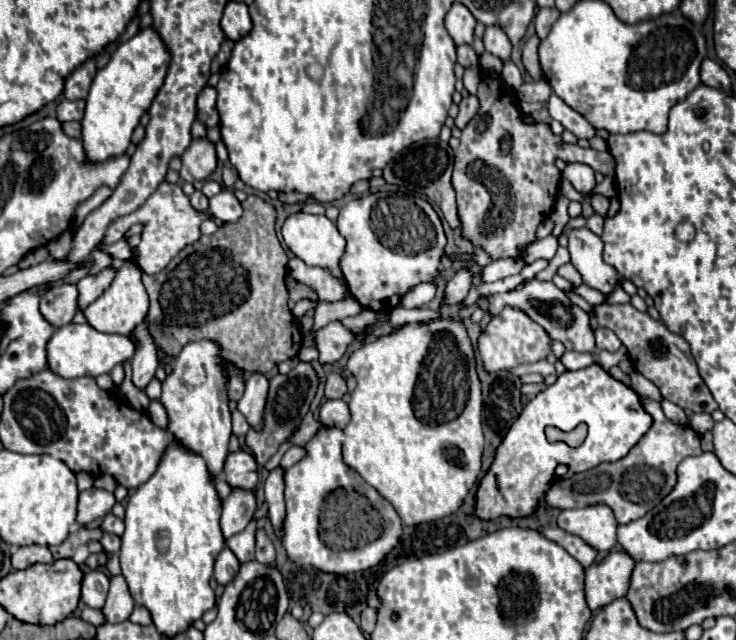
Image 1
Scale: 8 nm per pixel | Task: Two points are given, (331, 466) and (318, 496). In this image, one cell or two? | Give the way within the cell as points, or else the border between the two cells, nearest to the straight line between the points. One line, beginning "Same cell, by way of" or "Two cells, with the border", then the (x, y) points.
Same cell, by way of (325, 483)

